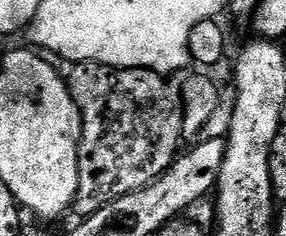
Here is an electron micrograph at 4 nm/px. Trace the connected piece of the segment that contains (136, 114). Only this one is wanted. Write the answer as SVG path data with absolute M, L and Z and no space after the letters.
M79 62L74 65L75 68L71 73L66 73L67 89L71 95L71 100L75 104L77 113L77 143L79 146L79 185L77 186L77 194L75 195L74 211L79 211L80 217L86 218L91 216L97 210L101 210L101 206L105 206L109 202L113 202L117 198L121 198L130 192L141 190L145 186L149 186L158 176L165 174L169 170L171 163L175 157L180 155L179 140L184 139L183 135L183 119L181 118L181 110L173 102L173 98L169 94L169 86L167 80L164 79L158 71L150 68L110 68L107 64L93 64L90 62Z

